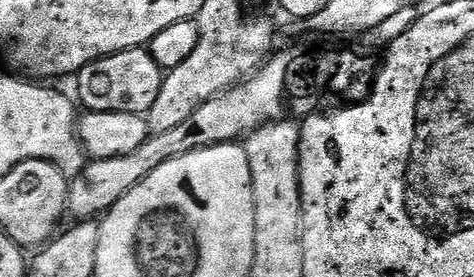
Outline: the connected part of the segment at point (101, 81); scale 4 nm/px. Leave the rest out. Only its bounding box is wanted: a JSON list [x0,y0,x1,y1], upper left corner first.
[75,48,163,114]

